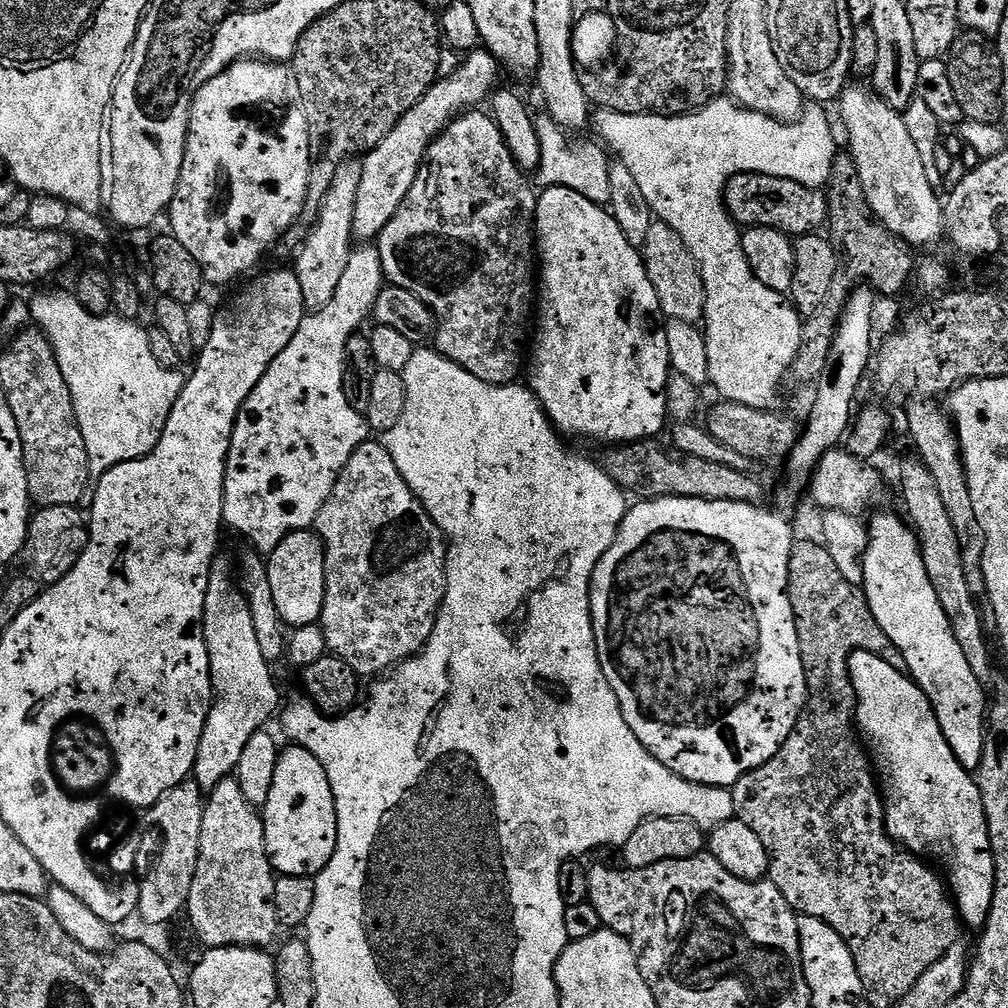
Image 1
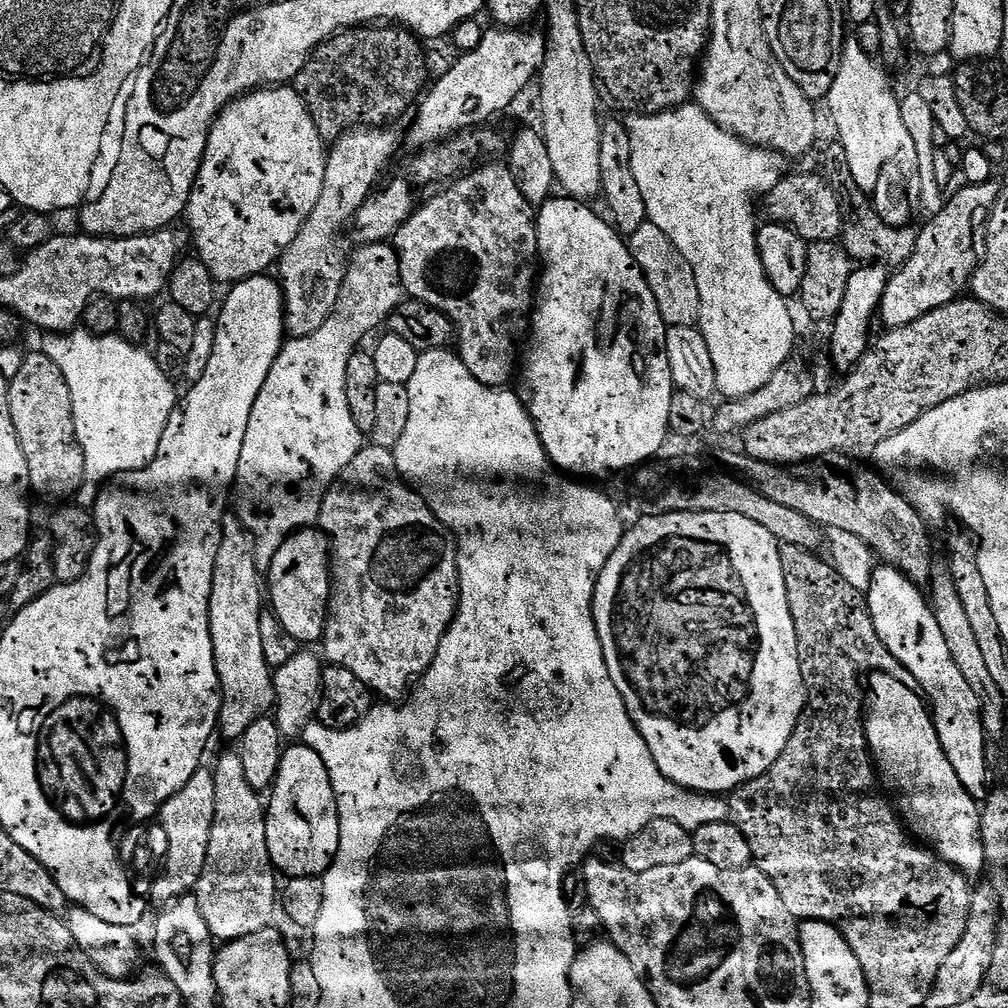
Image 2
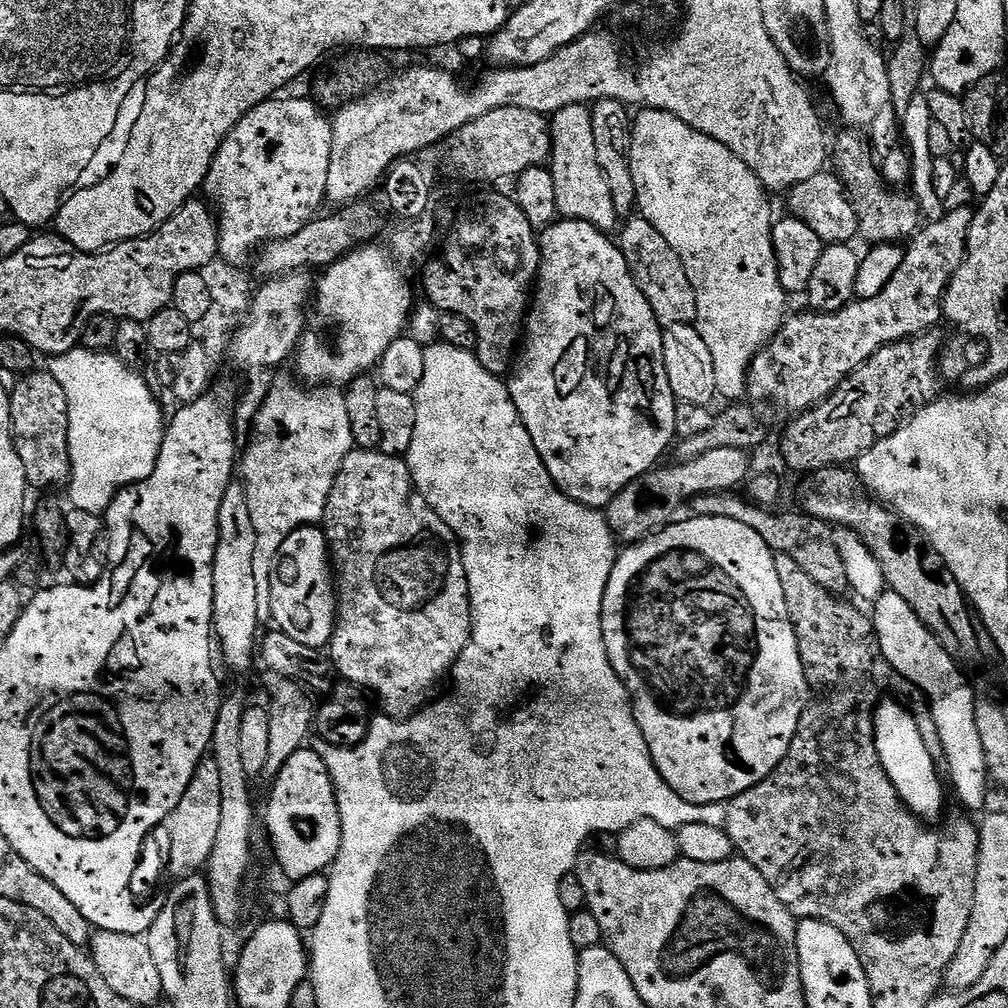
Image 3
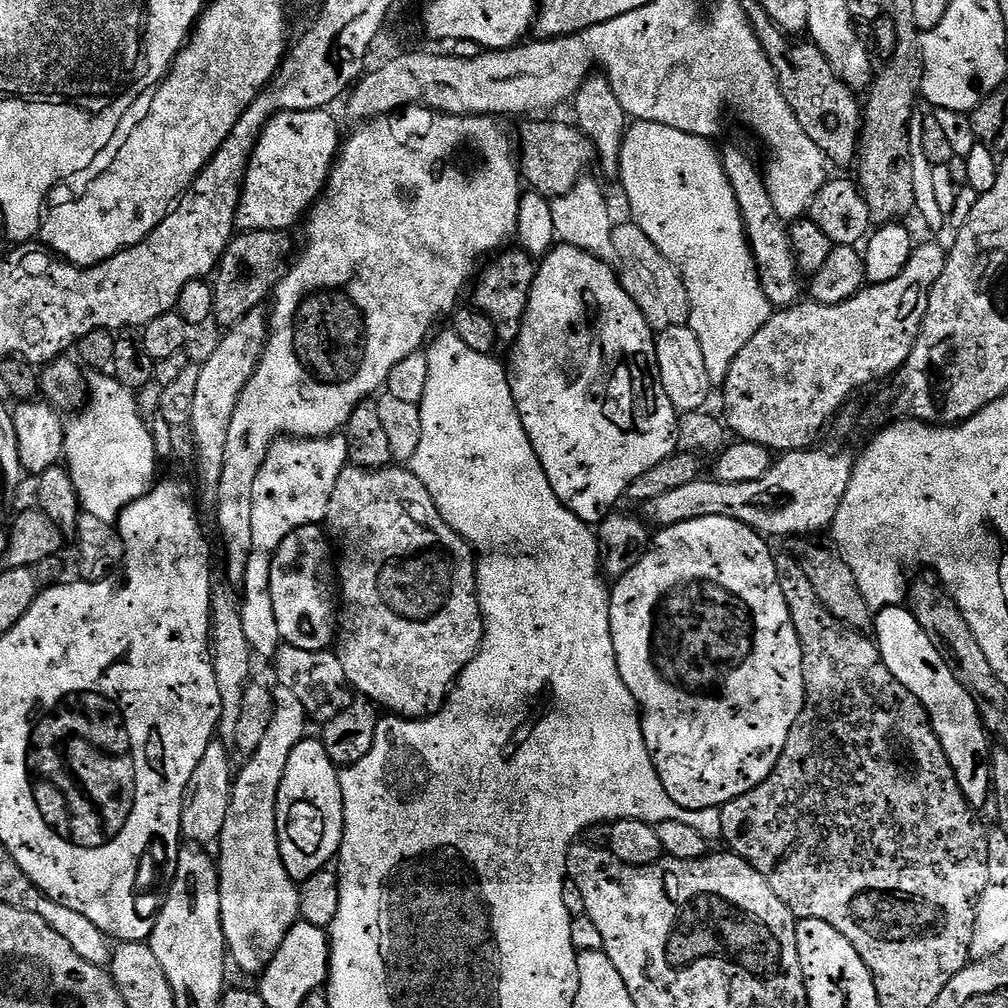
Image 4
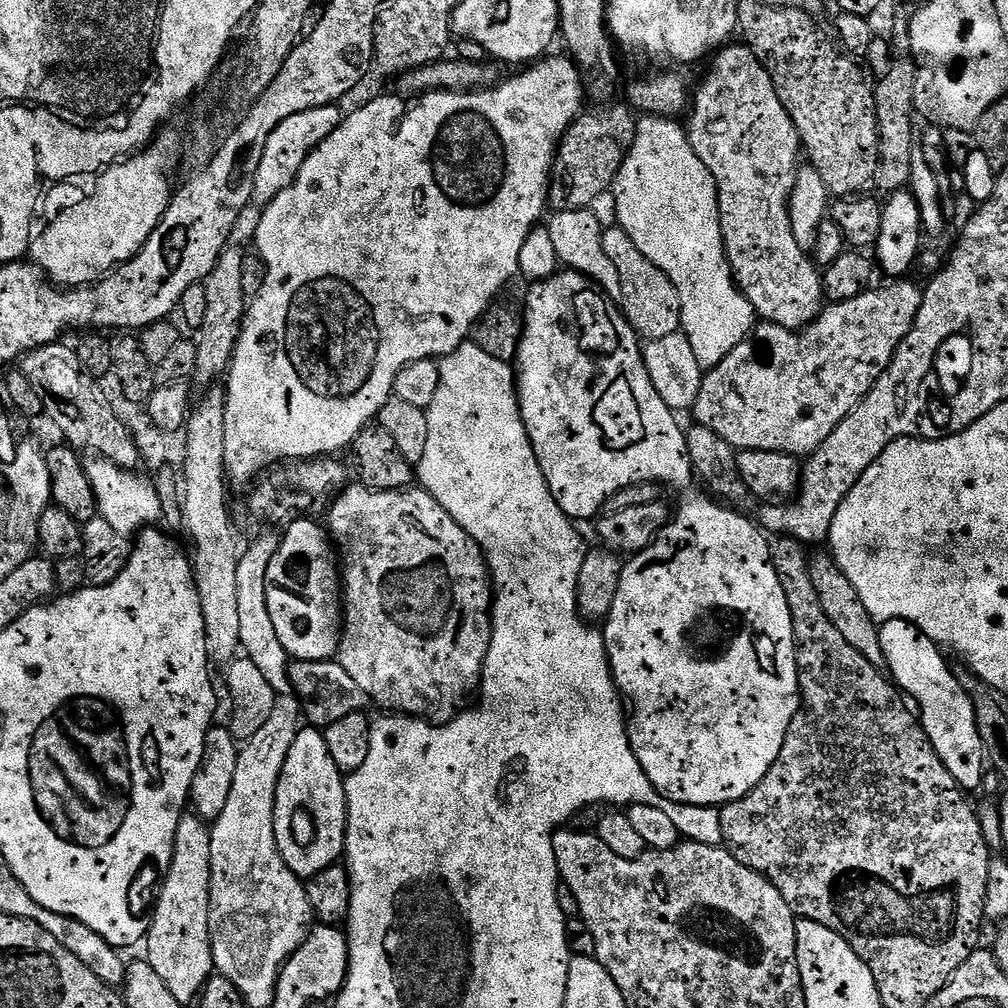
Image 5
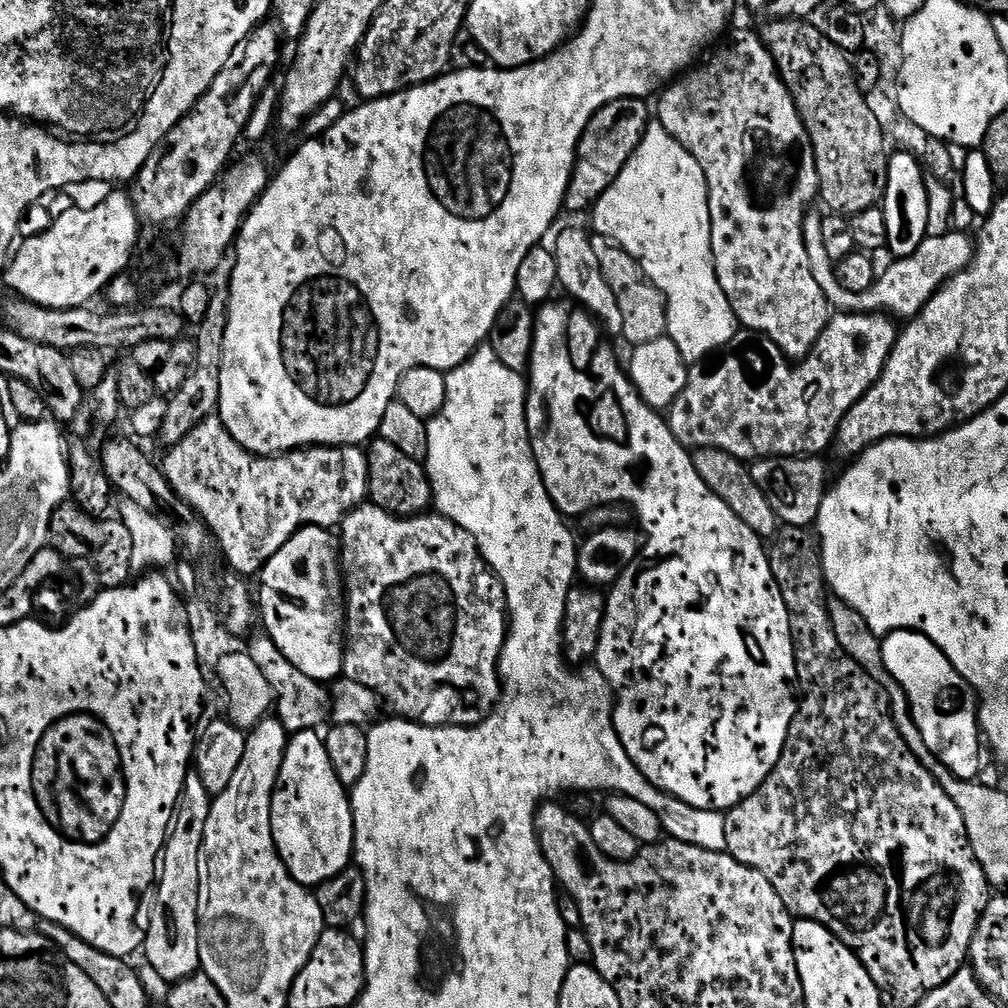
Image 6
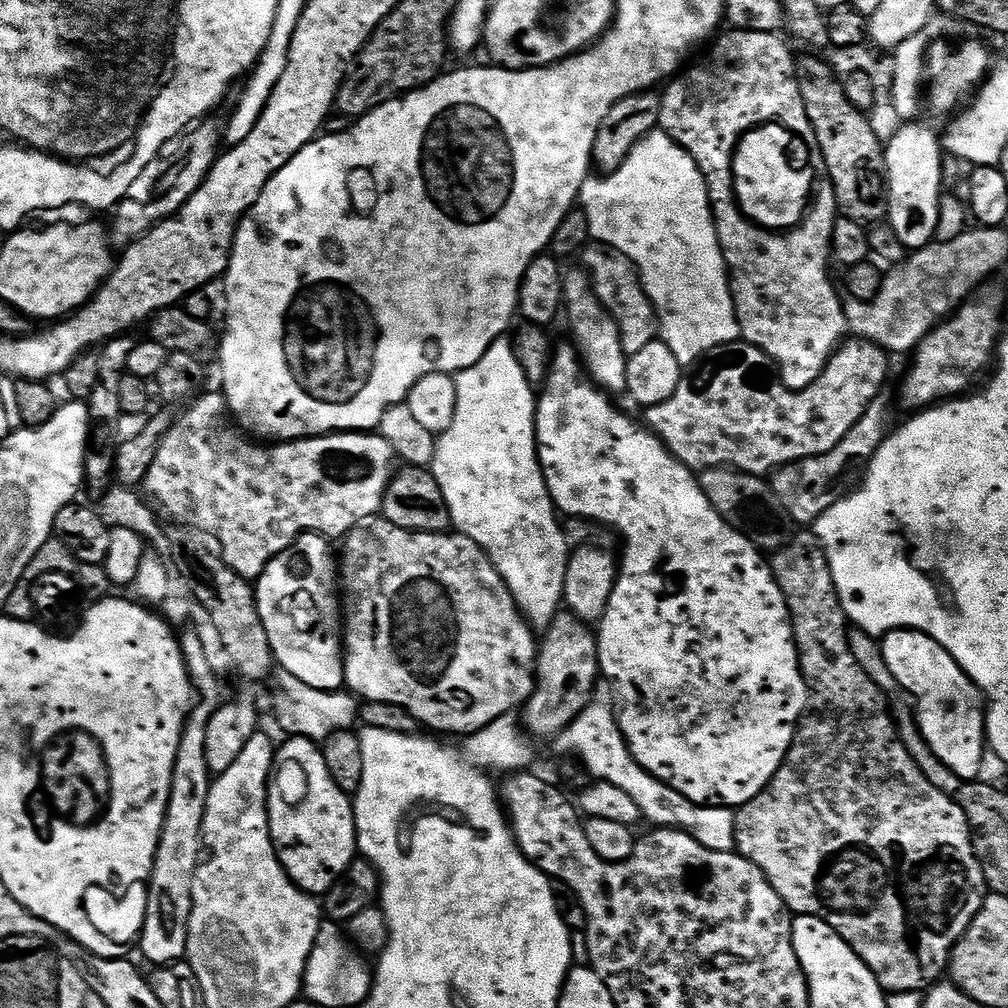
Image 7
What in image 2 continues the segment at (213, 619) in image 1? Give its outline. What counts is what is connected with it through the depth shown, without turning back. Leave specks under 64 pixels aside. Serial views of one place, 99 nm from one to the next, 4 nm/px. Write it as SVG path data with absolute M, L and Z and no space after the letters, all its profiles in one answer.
M228 514L224 517L222 530L222 546L218 546L218 558L214 558L214 582L210 586L210 634L214 646L216 669L220 679L220 722L219 735L224 735L232 742L250 730L250 726L259 716L265 715L276 703L276 687L272 685L274 670L266 662L266 654L262 654L262 630L260 629L260 592L262 596L262 574L256 565L256 543L250 530L240 520L239 515Z

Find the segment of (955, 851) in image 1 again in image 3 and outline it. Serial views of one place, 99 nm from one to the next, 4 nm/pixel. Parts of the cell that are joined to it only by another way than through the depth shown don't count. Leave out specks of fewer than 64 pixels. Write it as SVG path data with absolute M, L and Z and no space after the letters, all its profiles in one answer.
M888 698L877 707L874 717L876 726L876 753L883 762L886 774L892 779L894 790L908 809L922 814L928 822L936 822L940 816L940 772L930 750L924 748L922 734L916 730L916 720L908 715L907 708L895 699Z

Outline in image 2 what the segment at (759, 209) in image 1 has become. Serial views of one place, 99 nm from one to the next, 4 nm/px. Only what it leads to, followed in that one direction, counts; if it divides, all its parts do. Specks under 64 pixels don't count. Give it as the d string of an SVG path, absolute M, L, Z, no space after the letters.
M785 174L778 186L762 197L762 212L769 221L787 224L796 233L809 242L817 240L841 239L844 231L844 215L840 209L840 199L833 188L828 185L823 175L792 176Z

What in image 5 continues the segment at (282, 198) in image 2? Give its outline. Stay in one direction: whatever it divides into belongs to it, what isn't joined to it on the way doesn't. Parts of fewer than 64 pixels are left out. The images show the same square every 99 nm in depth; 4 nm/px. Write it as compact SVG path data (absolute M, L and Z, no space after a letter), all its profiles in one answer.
M327 104L309 112L294 114L294 118L286 118L286 122L282 122L278 130L270 134L270 142L266 142L266 150L262 154L262 162L256 175L256 196L259 199L269 202L275 199L283 188L288 188L295 182L296 175L302 170L310 153L326 138L330 138L334 130L338 130L342 119L342 112L338 109L336 104Z

